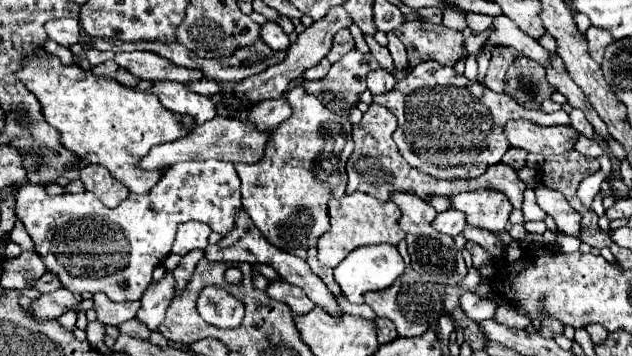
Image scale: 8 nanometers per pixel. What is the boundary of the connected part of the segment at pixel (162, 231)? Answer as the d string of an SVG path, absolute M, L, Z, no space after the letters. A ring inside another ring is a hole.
M216 159L206 161L184 161L166 169L164 177L152 187L148 195L130 193L130 197L116 209L100 203L90 191L84 193L64 193L48 195L42 185L22 185L16 195L16 217L26 227L32 237L36 251L40 253L46 269L58 275L62 287L72 289L72 293L104 293L110 301L138 301L148 285L152 283L152 273L162 259L170 255L176 227L186 221L206 223L214 233L222 237L236 229L236 213L242 209L240 203L240 179L236 177L234 163L224 163Z

